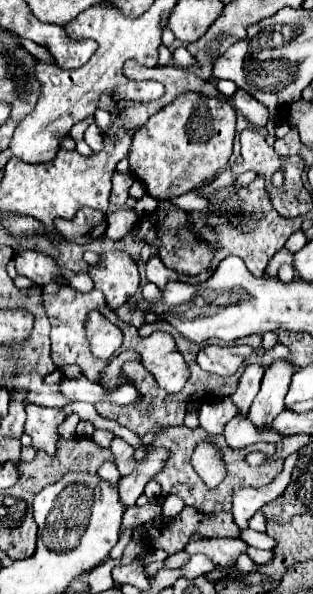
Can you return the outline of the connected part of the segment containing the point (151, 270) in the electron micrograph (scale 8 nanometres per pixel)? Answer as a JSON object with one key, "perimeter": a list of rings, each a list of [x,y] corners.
{"perimeter":[[[158,256],[148,258],[148,262],[146,262],[146,278],[148,278],[148,282],[156,284],[159,290],[164,290],[166,284],[170,281],[189,281],[188,276],[180,276],[174,270],[167,268]]]}

